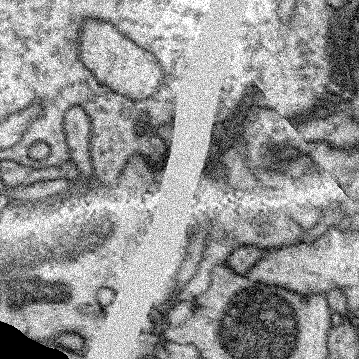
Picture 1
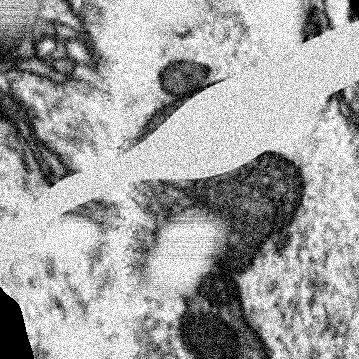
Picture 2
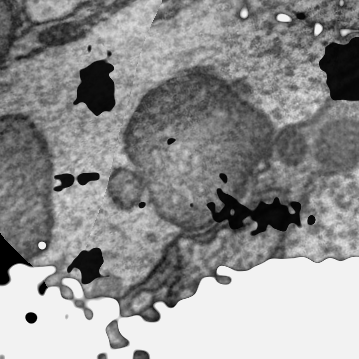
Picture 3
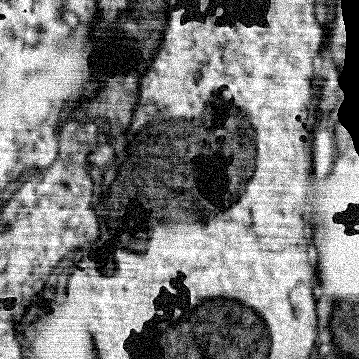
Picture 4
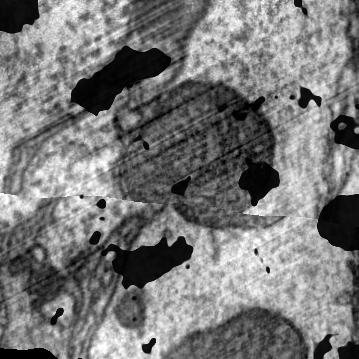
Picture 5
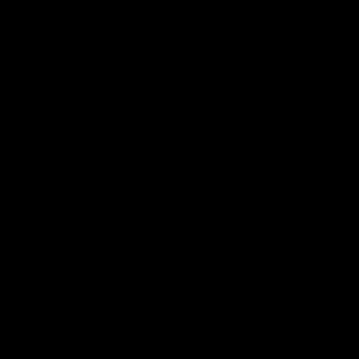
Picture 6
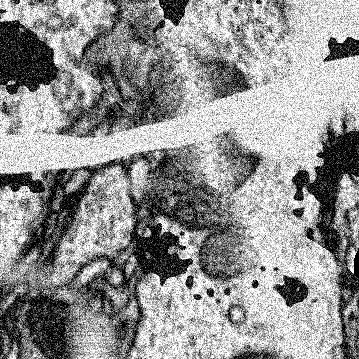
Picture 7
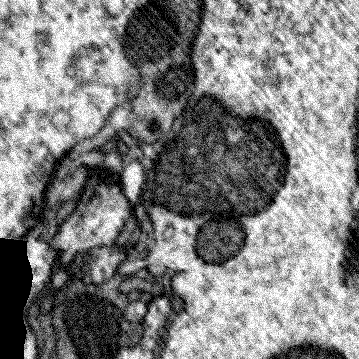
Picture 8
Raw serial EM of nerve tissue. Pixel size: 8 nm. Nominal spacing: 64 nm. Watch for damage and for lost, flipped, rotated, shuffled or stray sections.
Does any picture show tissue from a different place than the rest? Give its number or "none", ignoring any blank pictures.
1

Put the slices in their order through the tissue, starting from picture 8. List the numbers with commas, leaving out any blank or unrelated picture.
8, 7, 2, 3, 5, 4

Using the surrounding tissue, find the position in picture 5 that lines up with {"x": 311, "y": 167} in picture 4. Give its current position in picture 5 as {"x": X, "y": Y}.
{"x": 325, "y": 180}

